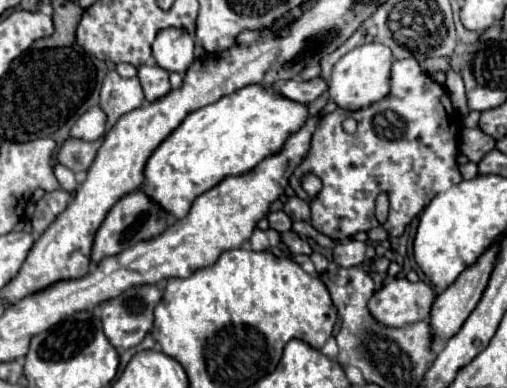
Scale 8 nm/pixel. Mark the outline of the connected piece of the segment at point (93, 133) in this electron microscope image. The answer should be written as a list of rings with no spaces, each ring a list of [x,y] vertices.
[[[97,104],[89,108],[71,128],[69,138],[83,138],[83,140],[99,140],[105,134],[105,122],[107,114],[103,108]]]

